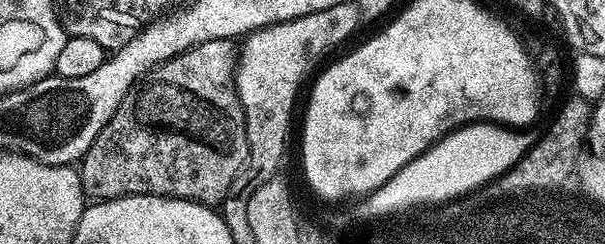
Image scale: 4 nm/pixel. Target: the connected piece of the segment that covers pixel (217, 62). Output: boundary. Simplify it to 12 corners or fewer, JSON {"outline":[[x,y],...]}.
{"outline":[[235,45],[127,91],[79,162],[90,202],[217,207],[249,147]]}

